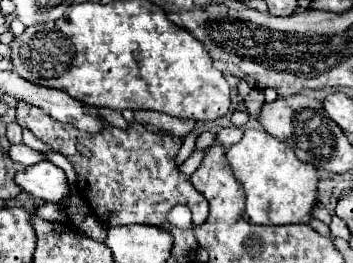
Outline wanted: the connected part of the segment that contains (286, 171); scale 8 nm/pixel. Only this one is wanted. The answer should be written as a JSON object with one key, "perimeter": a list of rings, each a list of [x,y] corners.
{"perimeter":[[[246,129],[244,137],[226,151],[228,163],[246,191],[244,219],[256,225],[308,223],[318,195],[318,169],[296,159],[284,141],[262,129]]]}

